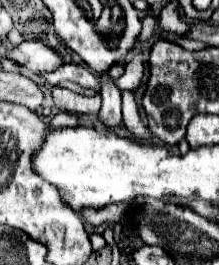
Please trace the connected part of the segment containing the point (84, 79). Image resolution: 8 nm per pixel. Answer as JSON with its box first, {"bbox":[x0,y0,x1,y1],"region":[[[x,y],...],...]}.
{"bbox":[43,63,103,91],"region":[[[67,63],[63,65],[63,69],[59,71],[53,71],[53,73],[43,73],[43,77],[47,79],[47,83],[51,85],[57,85],[59,81],[63,79],[69,79],[69,81],[75,81],[77,85],[81,87],[87,87],[87,89],[93,89],[93,91],[101,91],[101,85],[103,85],[103,77],[89,71],[87,67],[83,65],[77,65],[77,63]]]}

